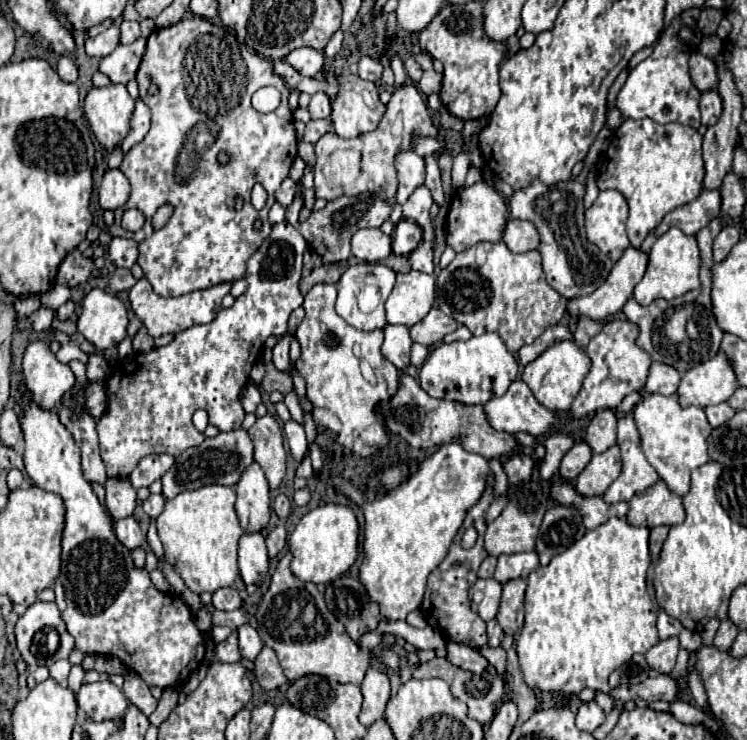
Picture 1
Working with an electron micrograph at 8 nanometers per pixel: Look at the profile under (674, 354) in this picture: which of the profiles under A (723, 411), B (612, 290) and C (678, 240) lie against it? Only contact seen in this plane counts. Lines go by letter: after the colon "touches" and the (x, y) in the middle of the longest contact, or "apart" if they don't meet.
A: apart
B: touches (626, 301)
C: touches (656, 299)

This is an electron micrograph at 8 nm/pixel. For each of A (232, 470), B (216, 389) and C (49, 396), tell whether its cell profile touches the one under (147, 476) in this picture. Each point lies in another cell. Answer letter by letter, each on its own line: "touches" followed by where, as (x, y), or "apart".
A: touches (168, 469)
B: touches (146, 457)
C: apart

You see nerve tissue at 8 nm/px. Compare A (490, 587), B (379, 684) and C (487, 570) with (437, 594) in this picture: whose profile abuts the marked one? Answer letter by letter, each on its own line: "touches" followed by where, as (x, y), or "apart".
A: touches (470, 605)
B: apart
C: touches (479, 566)

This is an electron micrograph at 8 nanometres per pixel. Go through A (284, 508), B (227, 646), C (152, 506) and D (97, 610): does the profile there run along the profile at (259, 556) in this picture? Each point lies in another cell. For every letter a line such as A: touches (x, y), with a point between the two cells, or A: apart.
A: apart
B: apart
C: apart
D: apart

